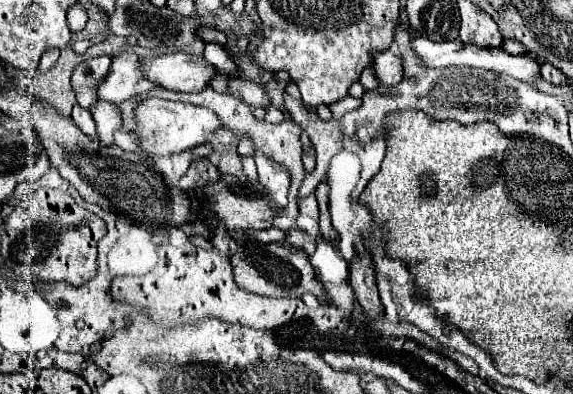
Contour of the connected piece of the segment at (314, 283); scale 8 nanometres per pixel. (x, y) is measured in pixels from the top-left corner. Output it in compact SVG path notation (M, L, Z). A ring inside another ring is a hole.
M240 242L232 254L234 266L234 280L240 288L264 296L302 296L306 292L314 294L316 298L324 298L326 292L320 280L314 274L314 268L308 260L308 254L302 250L286 248L280 244L260 244L260 242Z

